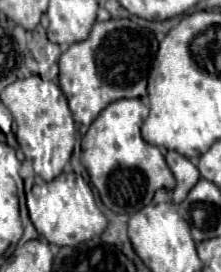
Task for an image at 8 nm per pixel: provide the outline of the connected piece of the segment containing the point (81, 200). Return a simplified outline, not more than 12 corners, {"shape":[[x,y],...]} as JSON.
{"shape":[[81,175],[34,185],[37,233],[59,247],[101,235],[107,217]]}

